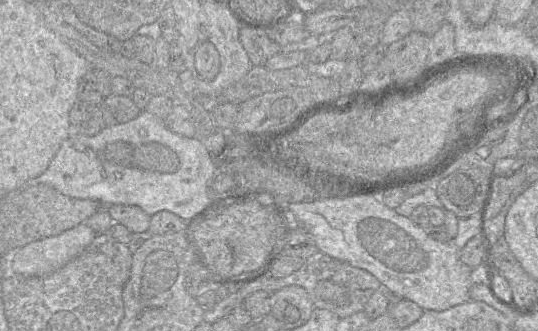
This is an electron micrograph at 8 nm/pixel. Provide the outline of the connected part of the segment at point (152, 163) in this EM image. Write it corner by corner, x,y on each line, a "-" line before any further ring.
141,110
140,114
136,118
126,123
106,126
98,134
92,136
83,134
82,132
73,132
73,127
71,126
71,134
68,136
68,138
66,138
66,140
62,142
59,150
50,162
48,168
38,177
28,180
26,184
31,186
37,184
46,184
68,197
78,199
92,199
99,202
100,205
103,206
111,206
114,204
138,206
150,216
160,211
170,211
185,220
193,214
212,206
221,197
227,195
219,194
213,197
211,196
211,180
217,171
217,159
205,148
203,143
198,138
185,137
174,133
166,127
163,119
160,119
159,117
146,110

